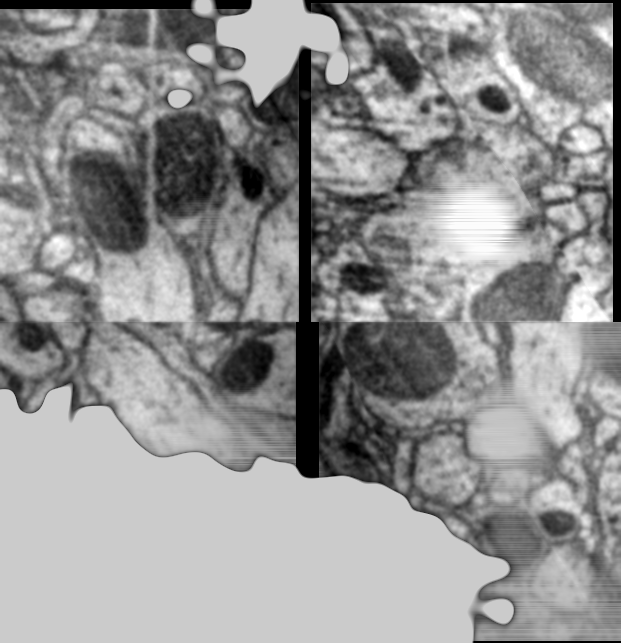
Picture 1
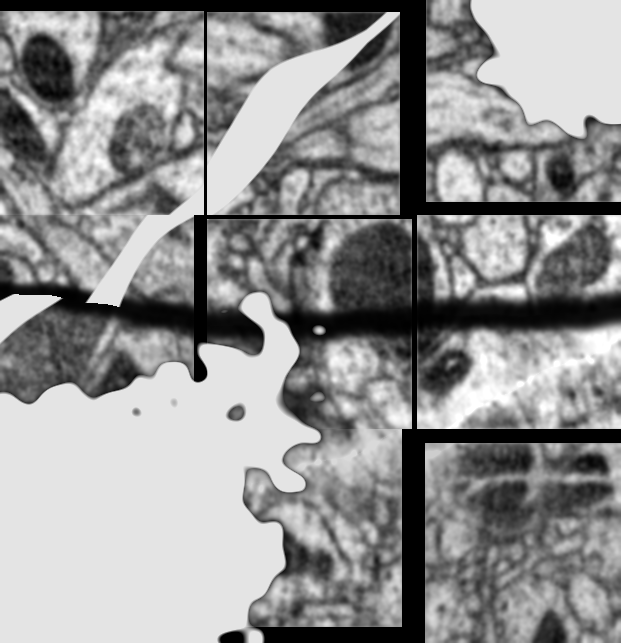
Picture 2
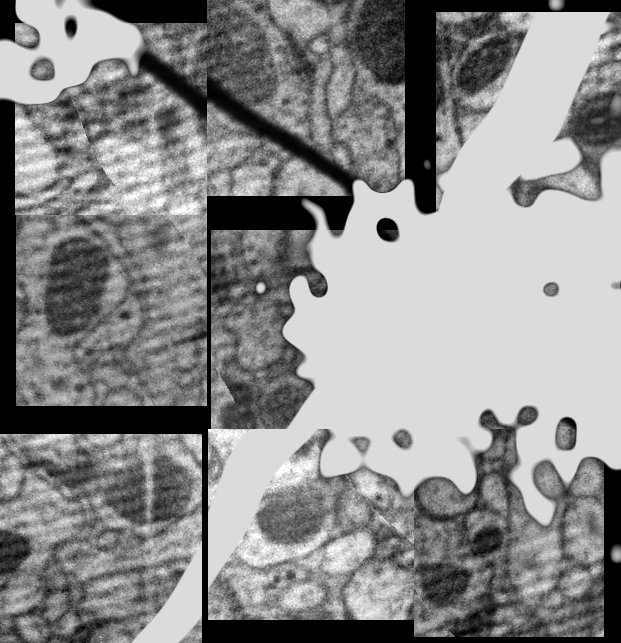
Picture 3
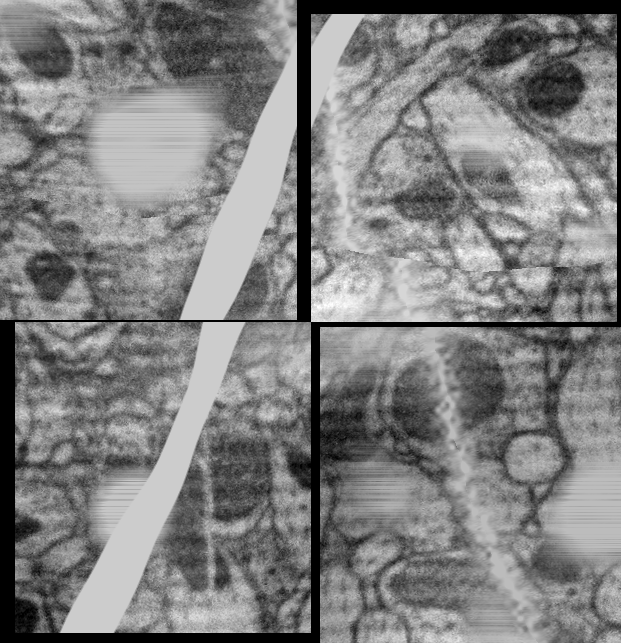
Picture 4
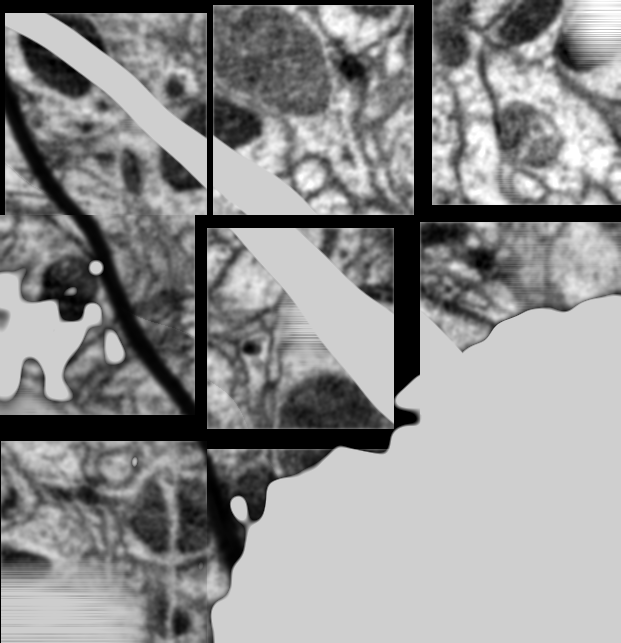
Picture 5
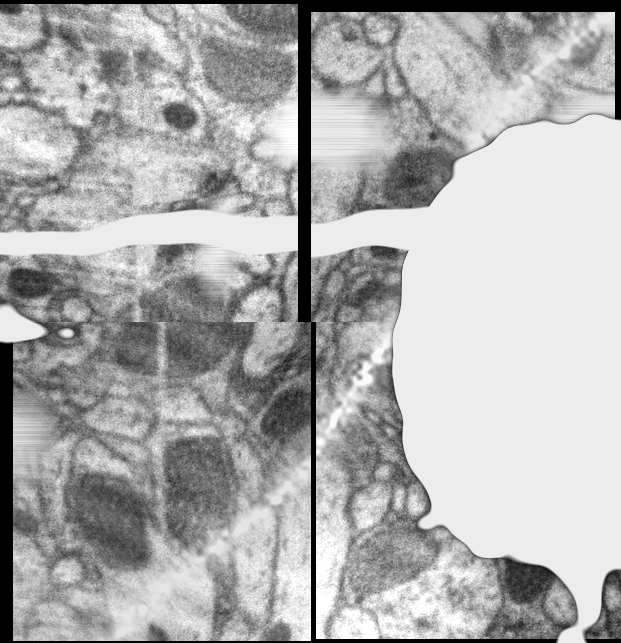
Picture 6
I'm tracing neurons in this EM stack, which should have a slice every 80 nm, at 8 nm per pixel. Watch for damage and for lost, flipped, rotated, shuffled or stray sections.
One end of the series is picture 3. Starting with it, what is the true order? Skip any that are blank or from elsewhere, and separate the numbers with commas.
3, 5, 2, 4, 1, 6

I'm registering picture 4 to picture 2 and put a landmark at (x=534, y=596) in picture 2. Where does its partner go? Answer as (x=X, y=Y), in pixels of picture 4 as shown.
(x=62, y=513)

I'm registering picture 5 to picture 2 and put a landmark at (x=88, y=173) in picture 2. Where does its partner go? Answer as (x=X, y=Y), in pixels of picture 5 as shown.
(x=497, y=74)

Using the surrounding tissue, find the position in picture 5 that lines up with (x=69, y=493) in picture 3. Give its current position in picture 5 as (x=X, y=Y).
(x=86, y=519)

